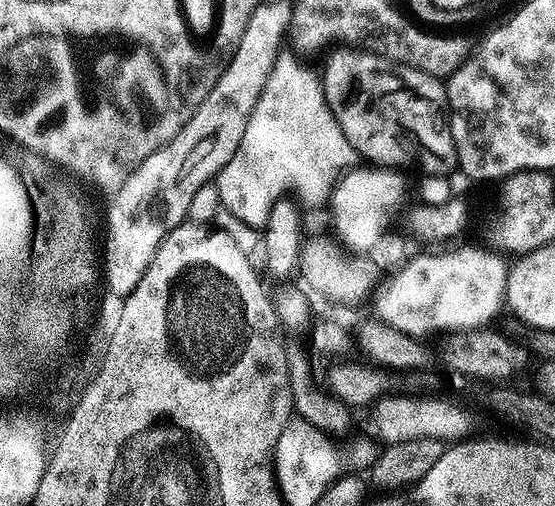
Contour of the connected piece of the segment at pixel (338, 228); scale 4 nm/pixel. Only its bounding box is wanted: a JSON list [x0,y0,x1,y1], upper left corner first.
[329,167,407,253]

